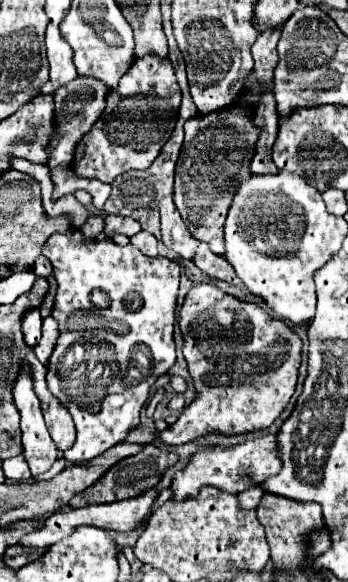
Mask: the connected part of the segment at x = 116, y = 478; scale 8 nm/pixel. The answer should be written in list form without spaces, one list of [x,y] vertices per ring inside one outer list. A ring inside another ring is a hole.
[[[145,445],[141,453],[127,457],[125,461],[119,461],[117,465],[113,465],[95,485],[91,485],[89,489],[85,489],[83,493],[75,495],[69,505],[71,507],[83,507],[83,505],[97,505],[97,503],[113,503],[113,501],[123,501],[123,499],[131,499],[131,497],[139,497],[139,493],[143,493],[143,489],[149,489],[151,485],[159,485],[163,473],[173,467],[179,461],[179,455],[175,451],[163,451],[155,445]],[[83,499],[89,499],[91,503],[81,503]]]

